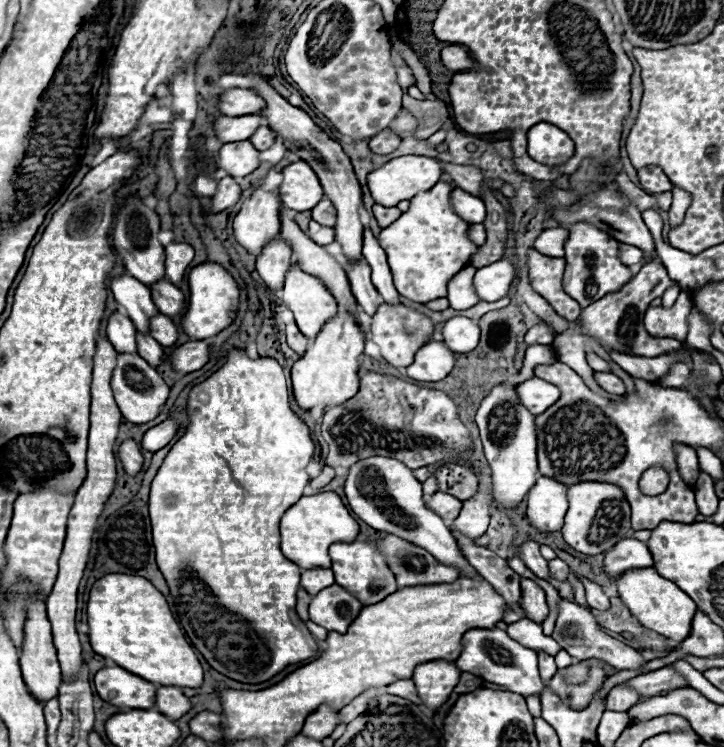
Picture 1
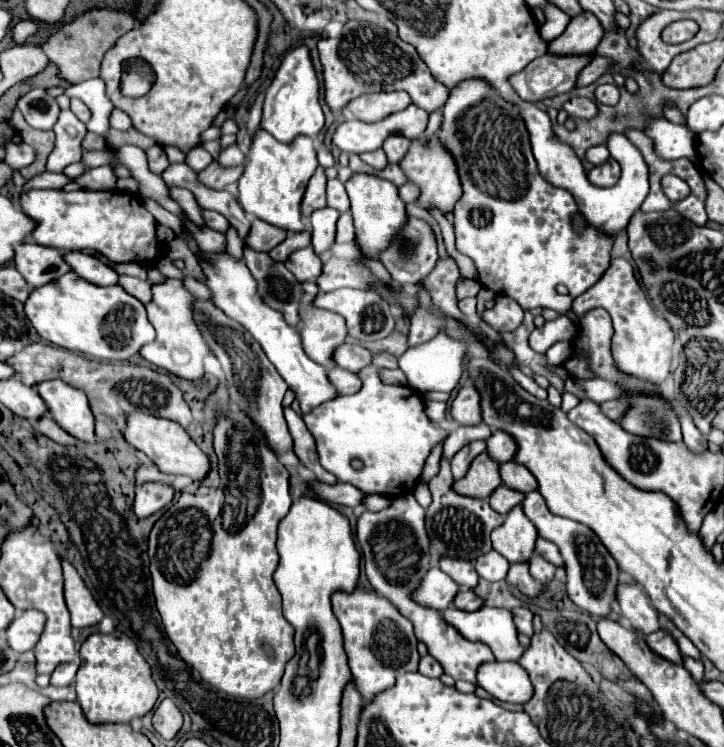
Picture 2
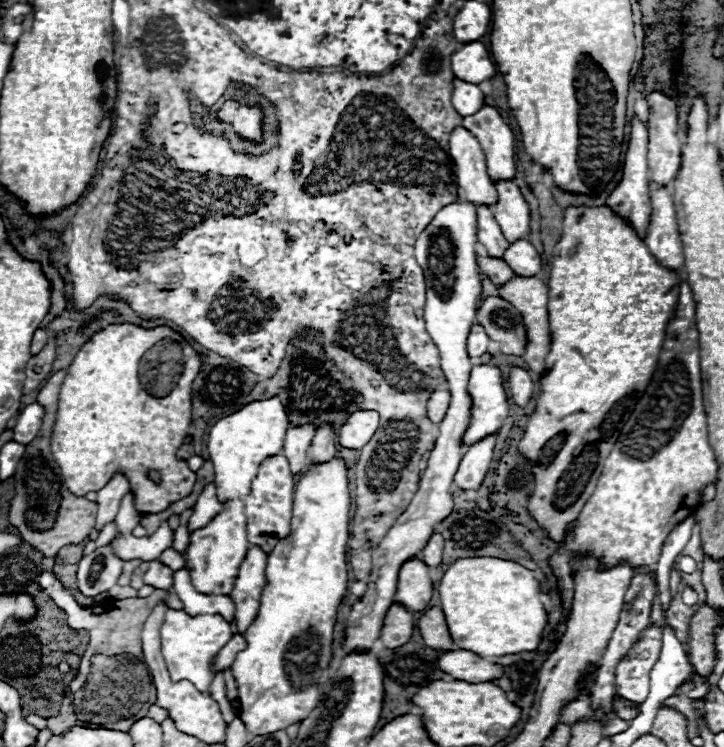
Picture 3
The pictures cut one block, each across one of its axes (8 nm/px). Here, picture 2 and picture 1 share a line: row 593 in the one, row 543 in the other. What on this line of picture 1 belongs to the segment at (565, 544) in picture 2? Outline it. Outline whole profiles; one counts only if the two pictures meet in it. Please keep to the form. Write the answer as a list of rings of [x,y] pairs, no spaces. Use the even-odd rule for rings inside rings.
[[[582,482],[568,488],[568,514],[564,520],[562,536],[570,548],[586,556],[596,556],[612,548],[618,540],[630,534],[630,506],[620,494],[620,488],[612,484]]]

